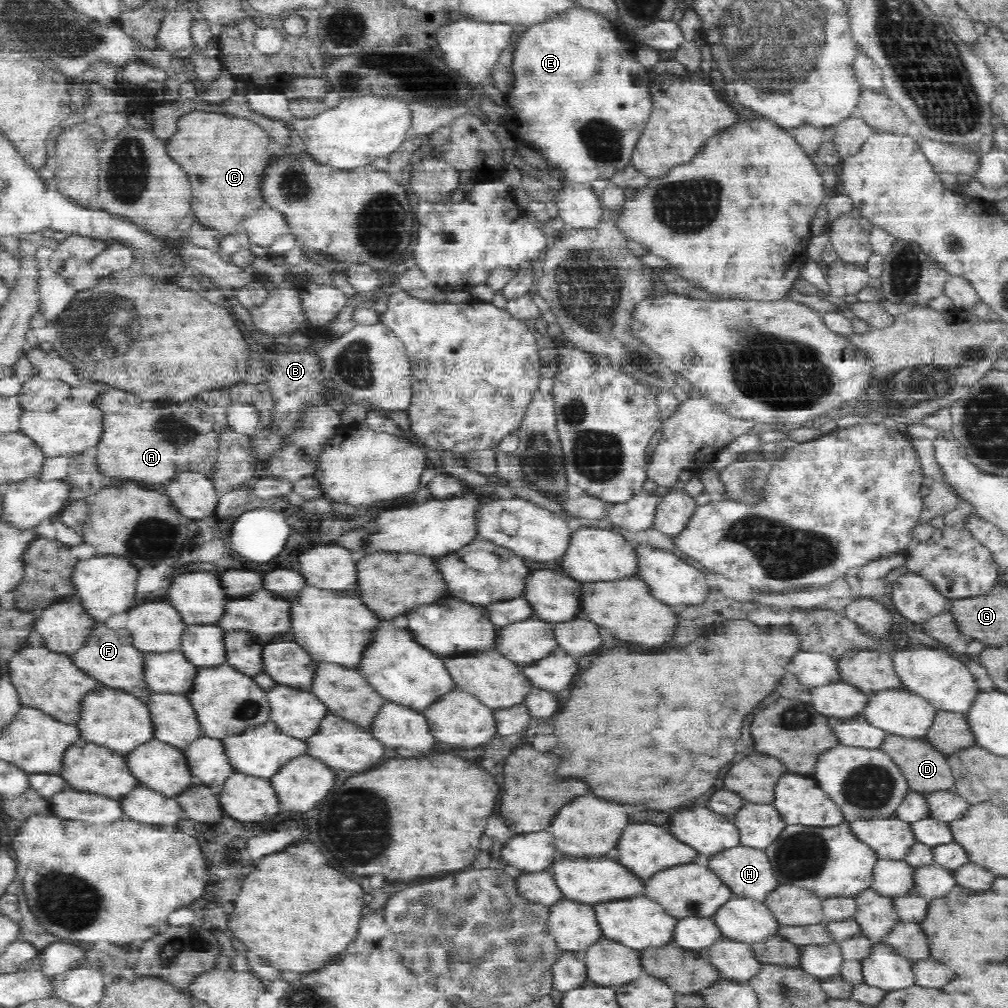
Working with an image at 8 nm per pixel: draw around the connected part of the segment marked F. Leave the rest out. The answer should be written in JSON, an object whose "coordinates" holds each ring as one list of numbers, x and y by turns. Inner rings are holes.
{"coordinates":[[103,625,93,628,84,645,71,657,86,674,99,680,104,687,122,689,136,697,146,698,152,693,147,683,146,657,147,653,136,648,132,633,126,629,109,629]]}

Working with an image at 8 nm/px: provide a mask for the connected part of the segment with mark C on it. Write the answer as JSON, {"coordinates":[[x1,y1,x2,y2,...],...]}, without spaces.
{"coordinates":[[192,110,178,122,178,132,168,142,170,156,186,168,194,202,195,219,221,235,237,232,239,223,264,204,262,182,266,168,277,158,272,155,272,137,260,124,244,116]]}

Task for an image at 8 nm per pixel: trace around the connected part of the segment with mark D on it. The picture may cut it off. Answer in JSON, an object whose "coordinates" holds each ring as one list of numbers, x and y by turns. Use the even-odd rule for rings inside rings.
{"coordinates":[[891,734,881,744,881,749,894,758,894,763,906,775,912,791,927,794,944,788,946,790,952,790,952,786,955,784,955,776,948,763,947,754,940,752,926,738,912,738]]}

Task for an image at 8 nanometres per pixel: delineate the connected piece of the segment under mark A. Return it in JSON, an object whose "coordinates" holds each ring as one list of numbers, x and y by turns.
{"coordinates":[[242,381,232,388,204,392,198,400,184,400,174,404,156,404,142,400,136,392,110,387,95,400,105,416,105,429,97,444,99,467,104,474,124,476,127,481,150,484,164,483,184,470,202,470,202,460,216,461,219,449,214,450,219,436,228,426,226,408,230,403,244,403,258,409,263,427,273,425,277,400,269,382,250,384]]}

